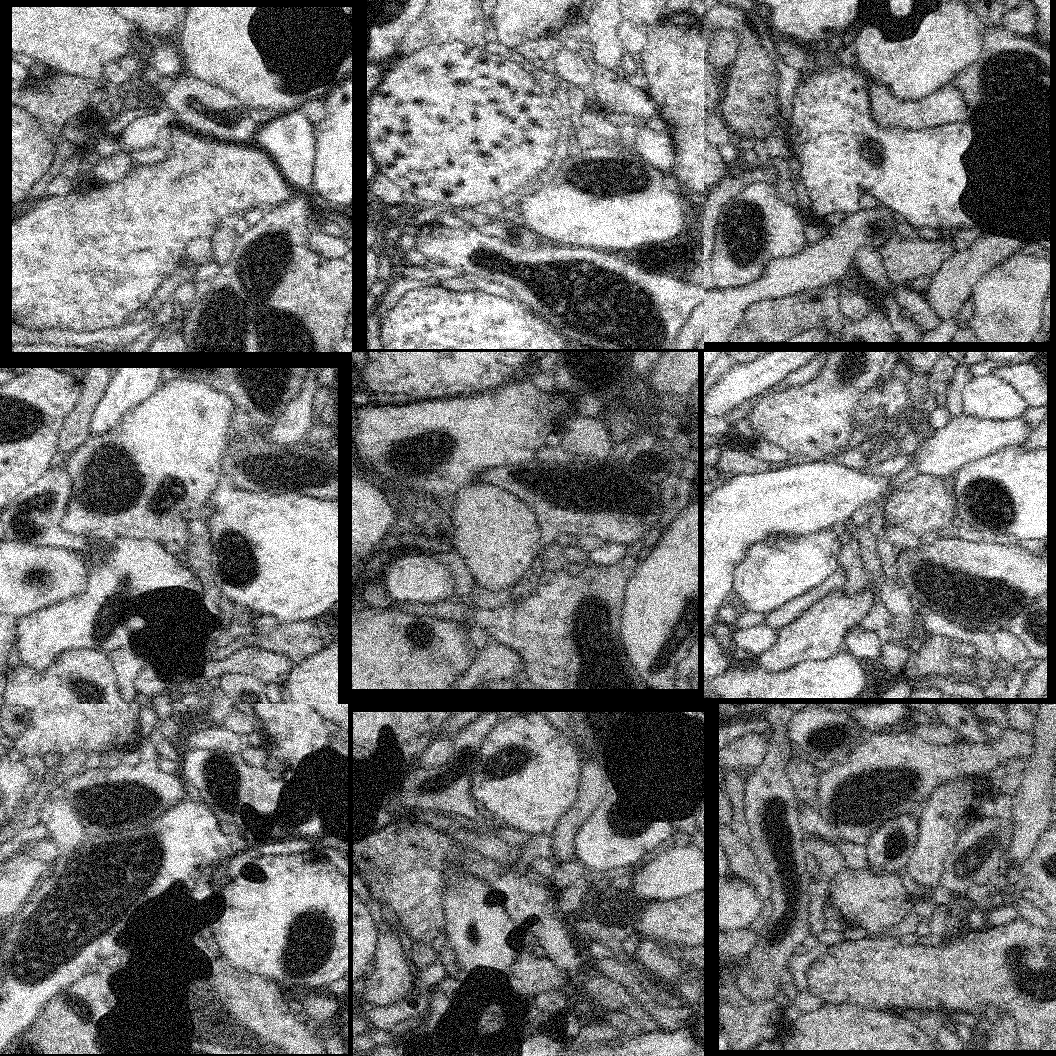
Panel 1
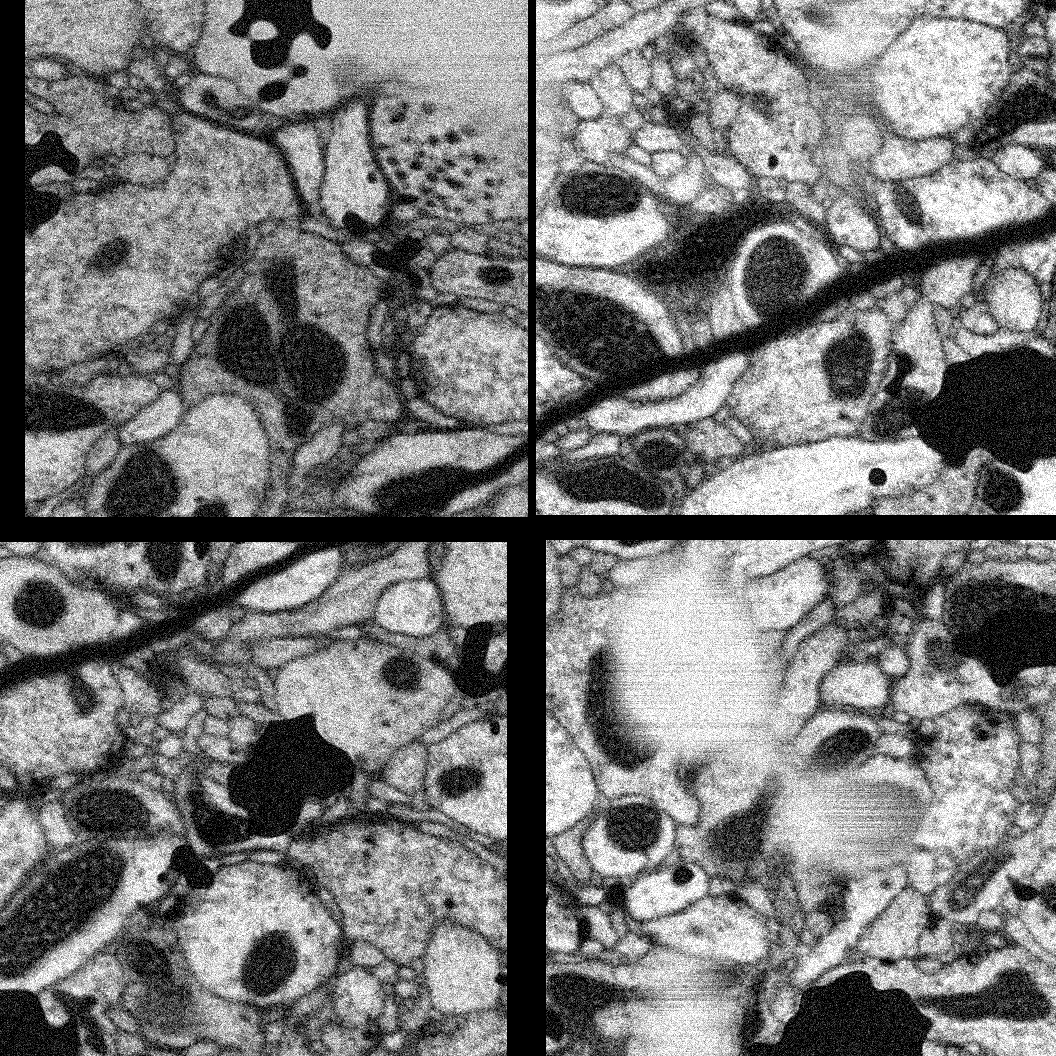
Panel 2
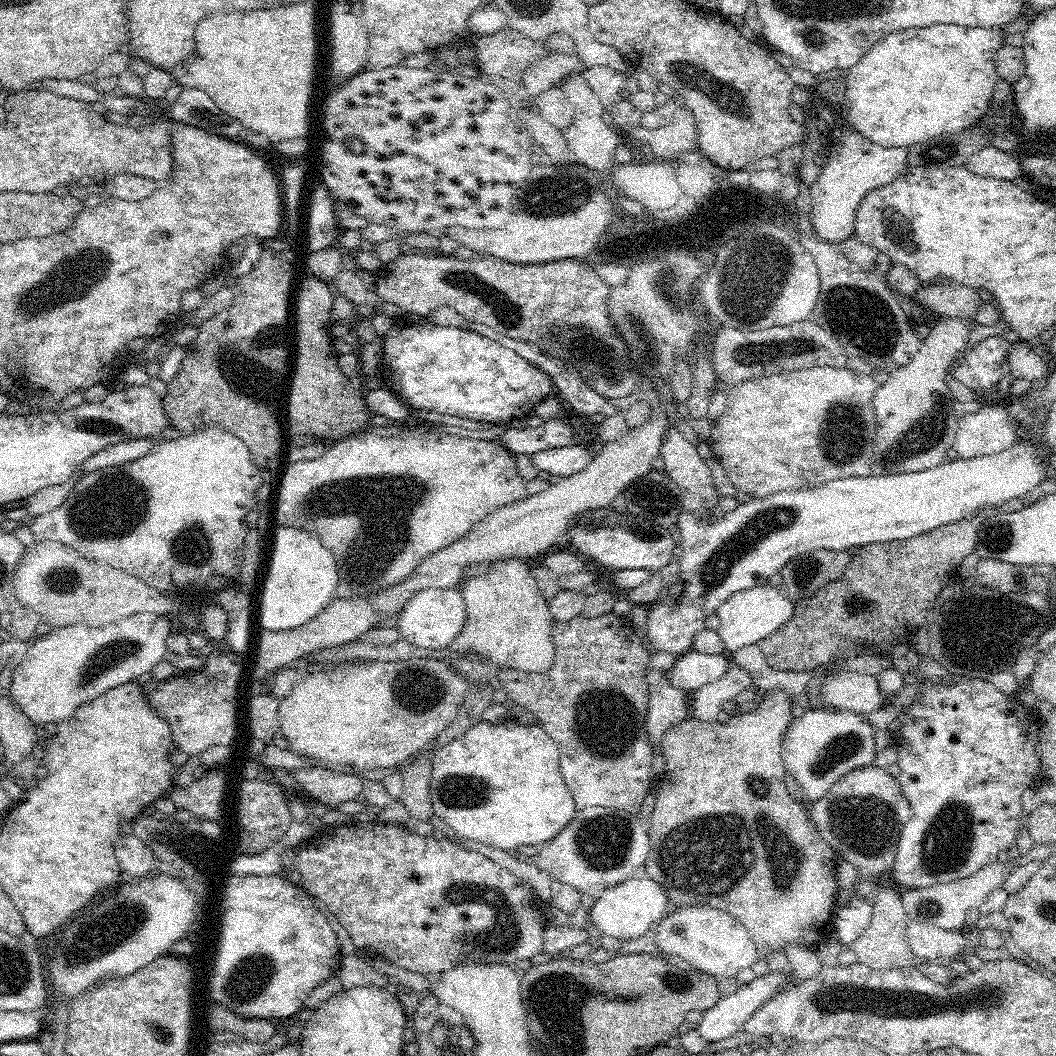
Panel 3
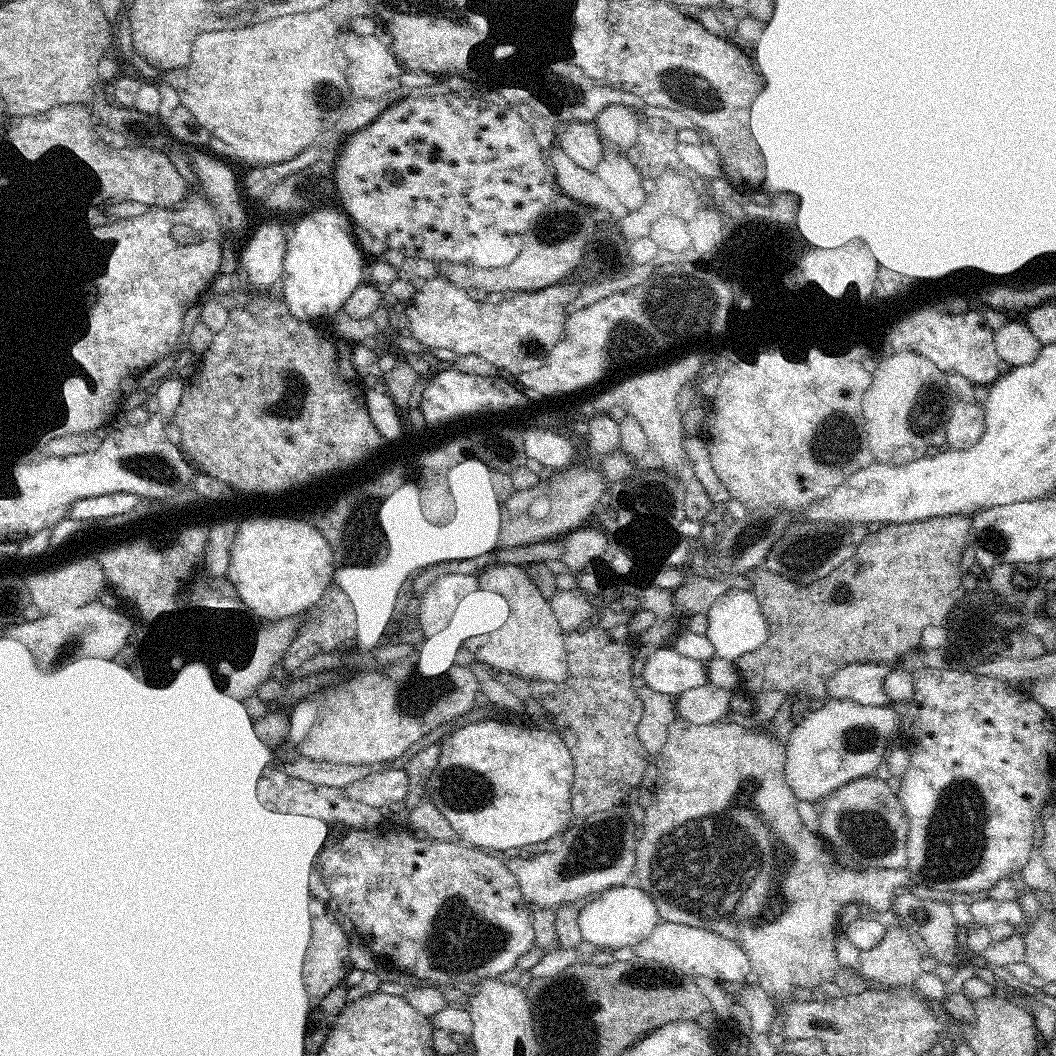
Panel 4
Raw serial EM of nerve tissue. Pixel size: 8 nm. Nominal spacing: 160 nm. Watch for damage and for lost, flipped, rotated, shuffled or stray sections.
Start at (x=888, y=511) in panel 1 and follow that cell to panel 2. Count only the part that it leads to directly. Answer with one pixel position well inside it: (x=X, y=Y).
(x=910, y=552)

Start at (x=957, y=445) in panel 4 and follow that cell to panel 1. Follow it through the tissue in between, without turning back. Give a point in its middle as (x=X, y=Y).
(x=991, y=398)

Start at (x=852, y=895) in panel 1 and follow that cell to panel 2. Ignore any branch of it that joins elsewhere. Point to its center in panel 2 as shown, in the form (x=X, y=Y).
(x=896, y=934)

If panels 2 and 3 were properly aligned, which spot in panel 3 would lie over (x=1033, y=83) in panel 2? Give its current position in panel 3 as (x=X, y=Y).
(x=1013, y=75)

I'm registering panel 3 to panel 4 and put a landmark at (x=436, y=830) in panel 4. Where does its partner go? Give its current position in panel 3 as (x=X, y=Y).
(x=425, y=840)

